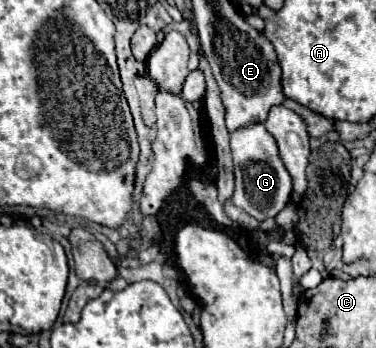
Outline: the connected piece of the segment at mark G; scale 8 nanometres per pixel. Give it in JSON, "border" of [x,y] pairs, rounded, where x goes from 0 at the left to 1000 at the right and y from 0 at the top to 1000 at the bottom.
{"border":[[[699,356],[646,362],[614,379],[614,437],[625,471],[625,552],[614,569],[620,586],[684,632],[737,621],[769,580],[774,506],[737,443],[731,397],[705,374]]]}

